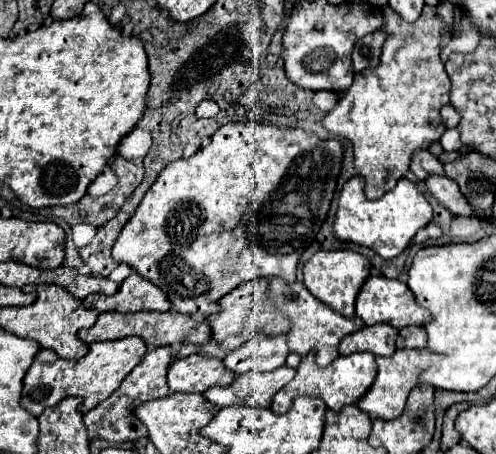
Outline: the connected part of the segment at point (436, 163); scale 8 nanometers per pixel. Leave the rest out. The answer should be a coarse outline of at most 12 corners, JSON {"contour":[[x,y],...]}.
{"contour":[[418,150],[410,166],[418,180],[444,176],[442,162],[428,150]]}

